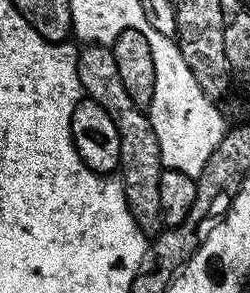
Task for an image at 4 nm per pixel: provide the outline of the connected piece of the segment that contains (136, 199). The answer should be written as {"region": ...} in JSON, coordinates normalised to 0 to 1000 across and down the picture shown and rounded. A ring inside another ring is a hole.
{"region":[[[344,147],[308,181],[308,235],[328,317],[352,338],[396,348],[444,416],[476,444],[476,611],[500,642],[508,703],[564,775],[584,809],[608,812],[648,788],[644,720],[636,717],[636,608],[648,594],[636,485],[620,471],[620,444],[604,430],[584,372],[540,362],[524,348],[524,321],[508,321],[508,294],[492,294],[492,266],[476,256],[476,225],[460,225],[460,184],[448,160],[416,150]]]}

